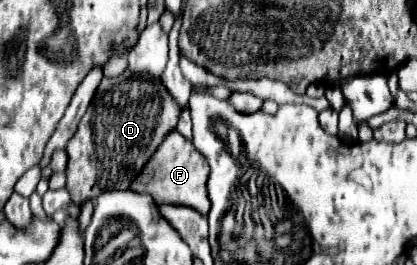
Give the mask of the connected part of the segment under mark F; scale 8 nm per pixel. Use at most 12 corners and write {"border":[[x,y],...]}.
{"border":[[178,130],[132,182],[208,214],[208,162]]}

